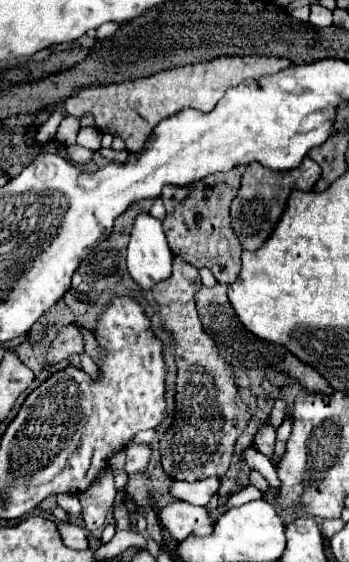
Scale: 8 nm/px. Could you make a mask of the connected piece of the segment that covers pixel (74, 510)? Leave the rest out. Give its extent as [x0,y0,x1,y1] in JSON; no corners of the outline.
[57,494,82,515]

